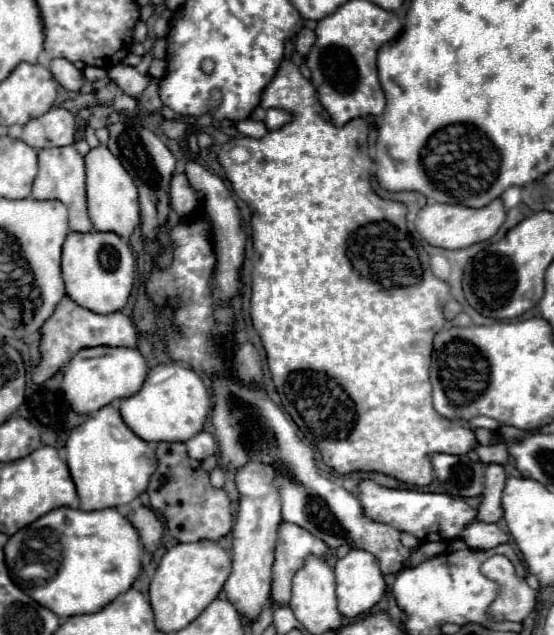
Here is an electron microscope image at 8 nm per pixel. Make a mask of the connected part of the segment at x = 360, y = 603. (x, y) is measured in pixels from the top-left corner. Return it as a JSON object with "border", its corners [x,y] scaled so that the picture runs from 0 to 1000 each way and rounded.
{"border":[[[630,868],[619,880],[605,890],[605,918],[608,918],[608,946],[612,946],[612,965],[619,972],[644,972],[652,965],[662,965],[673,959],[695,937],[695,912],[684,896],[681,880],[662,868]]]}

